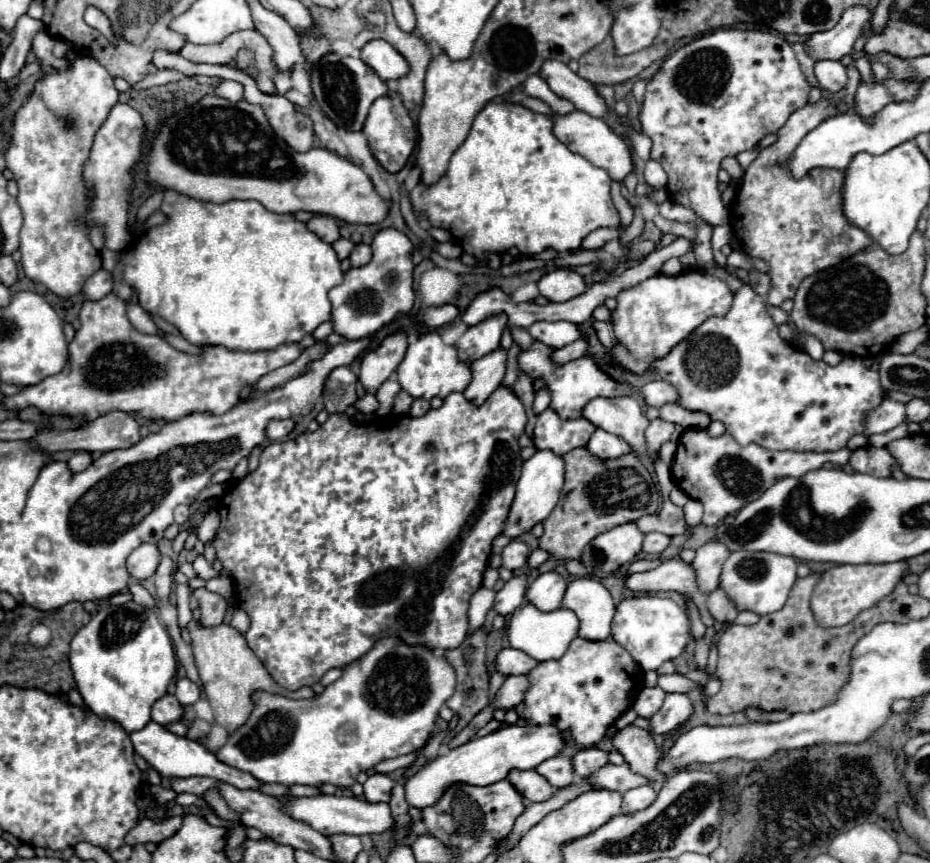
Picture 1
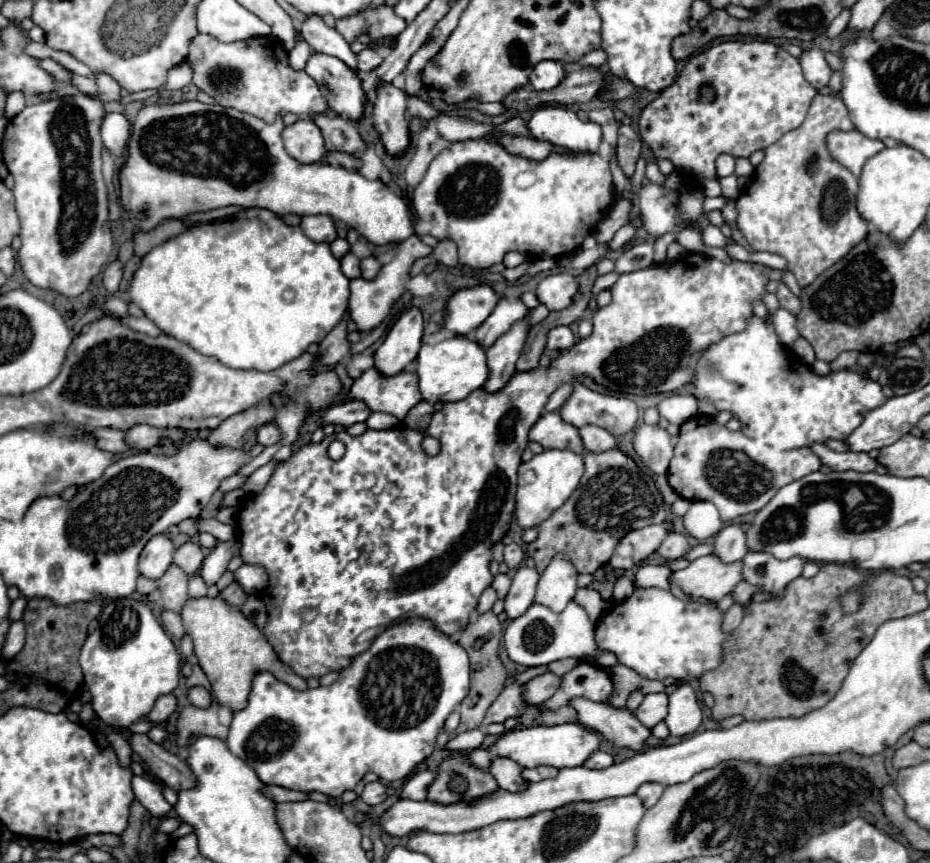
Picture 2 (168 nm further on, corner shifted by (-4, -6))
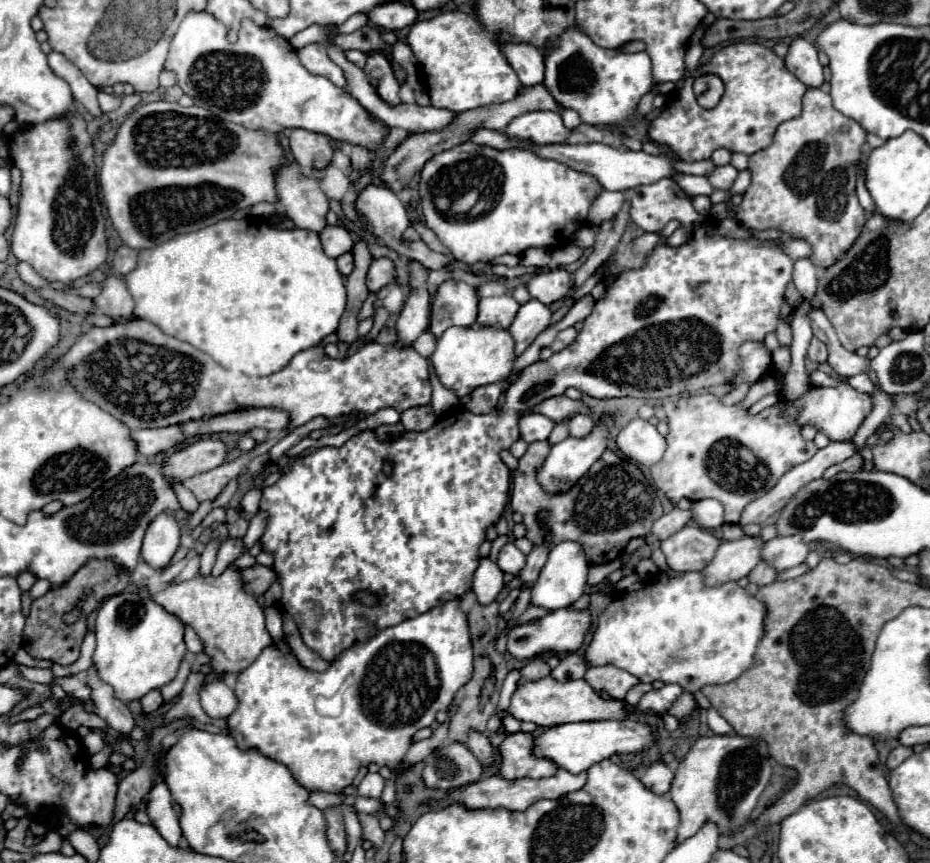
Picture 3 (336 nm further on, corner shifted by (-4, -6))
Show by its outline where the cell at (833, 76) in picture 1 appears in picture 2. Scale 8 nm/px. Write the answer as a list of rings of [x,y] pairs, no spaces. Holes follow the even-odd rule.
[[[809,49],[809,51],[803,51],[801,55],[801,67],[805,71],[805,79],[815,87],[815,89],[823,89],[827,87],[829,79],[831,79],[831,67],[827,65],[825,57],[823,57],[823,51],[819,49]]]

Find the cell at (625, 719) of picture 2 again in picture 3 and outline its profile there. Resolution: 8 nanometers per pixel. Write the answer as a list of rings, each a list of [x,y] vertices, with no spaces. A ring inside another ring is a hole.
[[[547,675],[545,679],[519,679],[517,689],[511,697],[509,713],[517,721],[533,721],[539,727],[555,727],[571,721],[599,721],[599,719],[625,719],[627,713],[621,701],[603,701],[587,681],[569,681],[561,683]]]

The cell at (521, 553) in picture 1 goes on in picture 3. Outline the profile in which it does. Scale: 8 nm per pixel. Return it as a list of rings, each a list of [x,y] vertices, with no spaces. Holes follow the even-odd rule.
[[[507,543],[501,551],[499,551],[499,557],[497,557],[497,565],[503,573],[511,573],[511,575],[517,575],[521,571],[521,567],[525,567],[525,555],[513,545],[513,543]]]

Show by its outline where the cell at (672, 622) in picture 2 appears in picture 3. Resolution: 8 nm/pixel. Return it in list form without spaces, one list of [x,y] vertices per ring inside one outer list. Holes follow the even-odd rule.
[[[701,571],[669,577],[667,581],[649,581],[639,591],[613,597],[611,605],[599,617],[585,661],[589,667],[615,665],[643,683],[677,683],[693,695],[705,685],[731,683],[753,665],[757,643],[765,637],[765,615],[765,603],[749,595],[737,581],[707,585]]]

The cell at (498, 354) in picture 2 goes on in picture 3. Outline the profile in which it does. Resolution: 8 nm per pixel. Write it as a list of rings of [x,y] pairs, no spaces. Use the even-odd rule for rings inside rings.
[[[531,299],[529,303],[521,305],[515,321],[509,327],[515,339],[515,355],[521,355],[533,343],[533,339],[551,325],[551,315],[551,307],[537,299]]]

